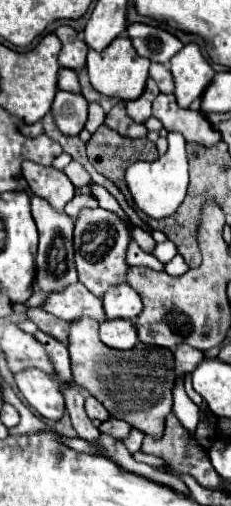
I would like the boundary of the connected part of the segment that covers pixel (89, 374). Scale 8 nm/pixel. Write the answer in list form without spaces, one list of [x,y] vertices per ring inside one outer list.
[[[84,318],[72,322],[70,326],[70,360],[72,360],[72,376],[84,386],[94,398],[98,398],[104,408],[126,420],[130,426],[142,430],[144,434],[162,436],[164,418],[172,410],[172,384],[174,384],[174,354],[168,348],[156,346],[134,346],[130,352],[118,352],[108,348],[98,338],[98,322],[92,318]]]

